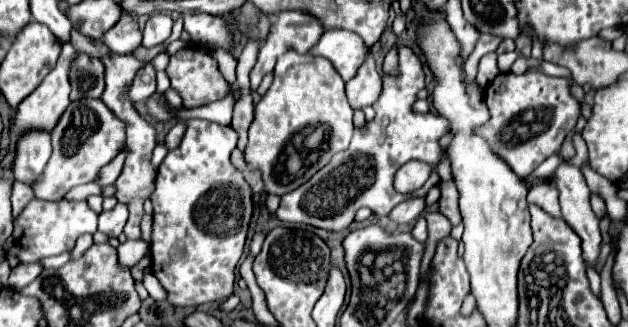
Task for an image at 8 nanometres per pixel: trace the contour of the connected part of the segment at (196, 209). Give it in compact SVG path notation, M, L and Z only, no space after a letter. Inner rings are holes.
M161 98L159 102L163 102L163 108L167 108L175 116L175 120L185 122L187 130L181 144L163 158L155 182L155 192L151 194L155 210L151 238L151 268L169 294L167 302L171 302L173 306L197 308L201 304L221 302L233 294L235 268L243 254L247 228L253 212L251 188L243 180L243 174L235 170L229 162L231 150L237 146L237 132L231 126L221 126L207 120L183 120L177 116L177 110L165 98Z

